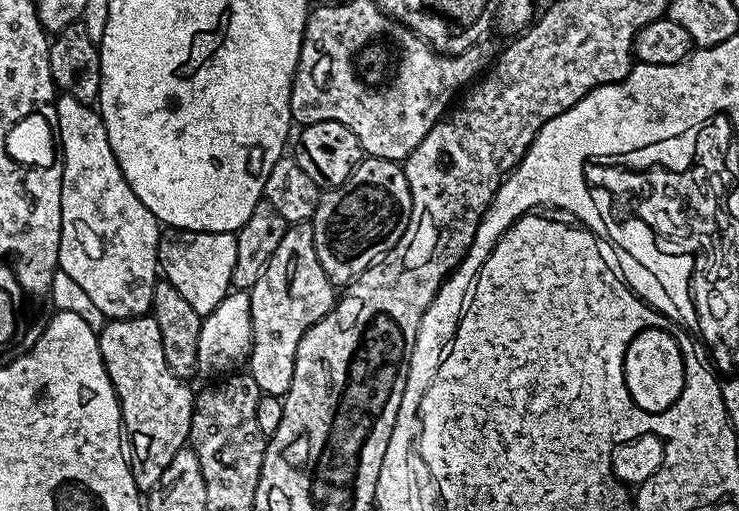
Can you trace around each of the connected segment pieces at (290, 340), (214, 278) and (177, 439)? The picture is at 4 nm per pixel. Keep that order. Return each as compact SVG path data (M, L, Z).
M311 223L291 225L274 258L262 270L262 278L250 289L250 314L252 315L252 352L248 356L246 372L253 376L265 396L283 398L290 390L294 378L294 362L298 354L298 342L318 321L331 310L334 303L334 285L318 262L318 250L314 250L314 234Z
M168 230L158 246L158 268L163 279L192 307L200 317L210 314L232 288L234 262L238 258L238 242L234 232L185 232Z
M155 316L109 319L98 335L106 374L120 399L120 418L130 445L134 482L141 493L147 494L154 482L162 478L162 470L170 466L174 454L189 443L194 392L170 370L166 354L162 354L162 330L158 330Z

